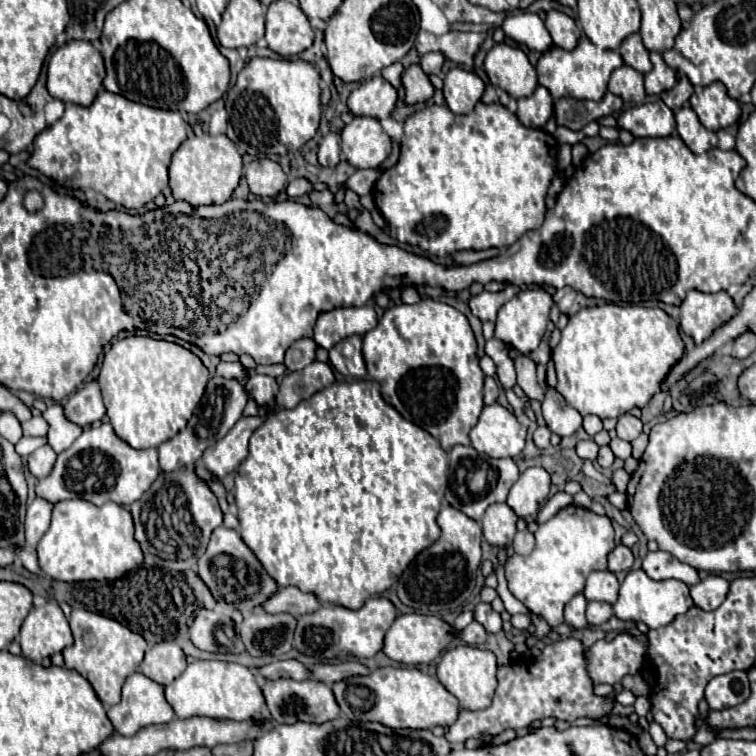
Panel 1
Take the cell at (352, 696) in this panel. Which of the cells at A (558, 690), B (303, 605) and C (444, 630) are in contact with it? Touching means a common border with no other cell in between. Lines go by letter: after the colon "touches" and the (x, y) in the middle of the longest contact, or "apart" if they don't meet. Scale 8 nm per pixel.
A: touches (456, 719)
B: apart
C: touches (412, 666)

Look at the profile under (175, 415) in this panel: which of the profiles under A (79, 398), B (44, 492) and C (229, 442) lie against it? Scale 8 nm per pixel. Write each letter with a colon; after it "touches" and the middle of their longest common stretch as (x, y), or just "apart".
A: touches (101, 396)
B: touches (127, 442)
C: apart

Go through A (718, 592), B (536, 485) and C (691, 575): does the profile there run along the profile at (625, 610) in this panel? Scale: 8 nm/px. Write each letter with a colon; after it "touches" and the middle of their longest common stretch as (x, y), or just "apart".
A: touches (690, 597)
B: apart
C: touches (664, 580)

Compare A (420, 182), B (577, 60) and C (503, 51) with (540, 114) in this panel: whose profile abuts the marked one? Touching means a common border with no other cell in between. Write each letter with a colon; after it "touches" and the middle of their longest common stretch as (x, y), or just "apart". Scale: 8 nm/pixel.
A: touches (527, 126)
B: touches (548, 90)
C: touches (528, 95)

